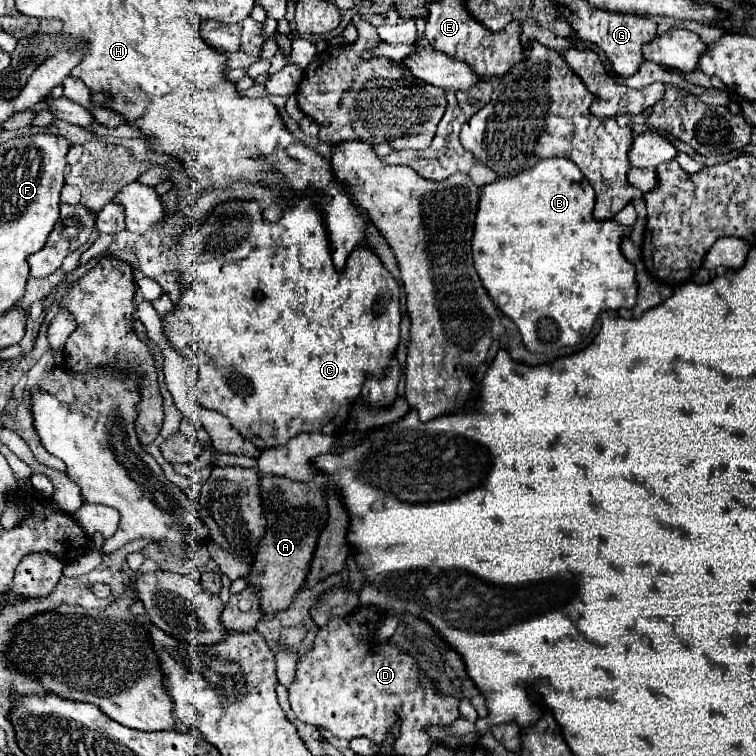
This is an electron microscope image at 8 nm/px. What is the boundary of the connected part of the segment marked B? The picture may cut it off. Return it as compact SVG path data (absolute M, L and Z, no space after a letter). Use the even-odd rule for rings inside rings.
M547 158L547 160L541 160L531 170L527 170L527 172L515 176L515 178L499 178L493 184L483 186L483 190L481 190L479 210L477 210L477 218L475 218L475 234L473 234L473 260L475 260L475 268L477 268L477 274L479 274L481 282L483 282L485 290L493 298L495 306L517 324L517 328L521 332L521 338L523 338L523 344L527 346L529 352L545 354L549 350L557 350L557 348L563 348L563 346L581 344L591 334L595 318L603 310L633 308L635 302L637 302L635 266L631 262L627 262L625 256L621 254L621 240L625 236L629 236L629 228L617 224L615 220L595 220L593 218L593 206L595 206L595 192L593 192L591 184L583 178L581 170L571 160L567 160L567 158Z

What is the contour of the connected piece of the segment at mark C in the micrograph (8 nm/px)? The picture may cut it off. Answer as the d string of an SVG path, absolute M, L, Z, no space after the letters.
M295 200L283 214L283 218L275 224L267 224L261 218L261 210L257 202L227 202L217 208L203 224L201 228L185 230L181 236L181 262L185 262L187 272L183 276L183 296L179 308L175 312L167 314L163 318L163 330L169 342L183 354L185 346L193 346L197 350L197 356L191 360L193 366L199 368L199 382L195 388L193 398L207 410L219 412L227 416L247 440L261 438L265 442L281 442L281 444L261 444L261 448L277 448L289 442L293 436L301 432L321 432L321 428L329 422L343 428L347 416L349 416L349 404L355 402L355 398L361 392L361 386L365 378L383 378L389 370L391 356L395 356L395 350L399 346L399 324L401 324L401 310L399 310L399 284L393 280L393 276L385 270L379 256L367 248L357 248L341 274L335 272L331 262L331 252L327 244L325 234L325 222L323 214L315 208L311 200Z

